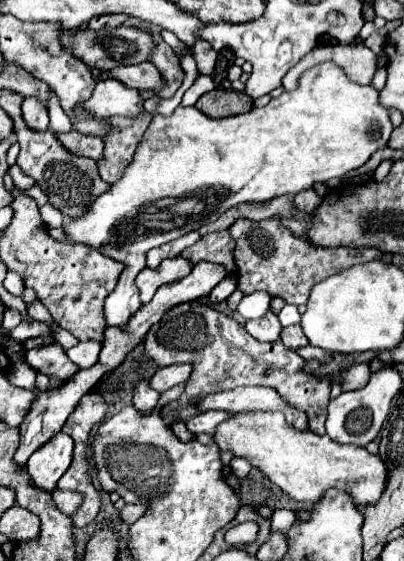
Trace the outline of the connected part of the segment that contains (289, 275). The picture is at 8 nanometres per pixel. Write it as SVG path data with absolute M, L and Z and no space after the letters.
M238 218L230 226L230 236L236 240L234 262L236 262L236 284L244 294L264 290L270 296L284 298L288 304L306 304L310 290L320 280L350 268L354 264L378 260L382 256L376 248L320 248L308 240L296 240L294 234L276 218L254 222Z

